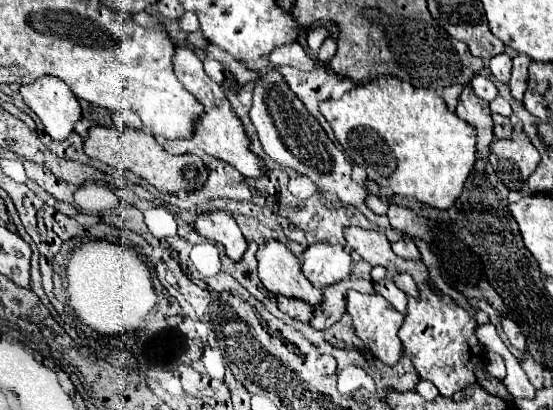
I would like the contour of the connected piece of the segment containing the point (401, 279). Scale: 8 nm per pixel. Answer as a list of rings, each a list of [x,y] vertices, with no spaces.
[[[396,274],[394,280],[396,280],[396,286],[398,286],[402,292],[406,292],[406,294],[410,294],[410,296],[414,296],[414,298],[418,296],[418,290],[416,290],[416,284],[414,284],[412,276],[408,276],[408,274]]]

